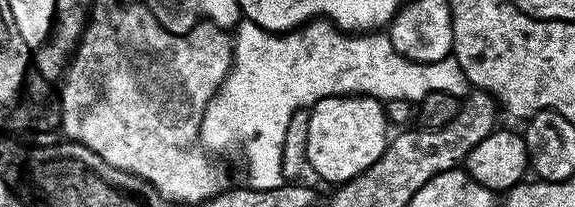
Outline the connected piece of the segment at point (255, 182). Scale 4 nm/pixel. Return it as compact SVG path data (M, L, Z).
M243 18L233 32L231 69L227 71L222 86L215 91L215 97L207 103L199 127L199 144L211 154L239 148L243 164L247 167L246 183L257 190L273 190L285 180L279 155L285 142L285 126L289 126L289 118L293 118L297 110L310 109L318 100L330 96L372 96L380 102L405 98L418 102L430 92L444 92L460 98L468 95L469 85L457 61L448 58L441 62L418 64L416 60L397 54L390 35L382 31L352 34L322 18L282 34L267 32L252 20Z

